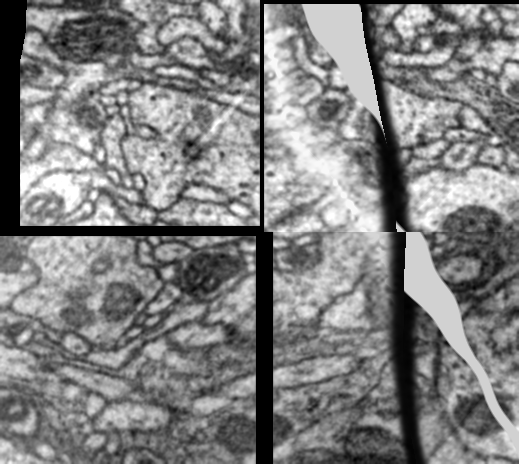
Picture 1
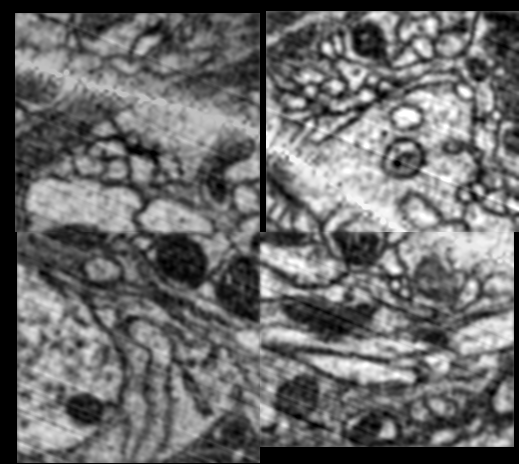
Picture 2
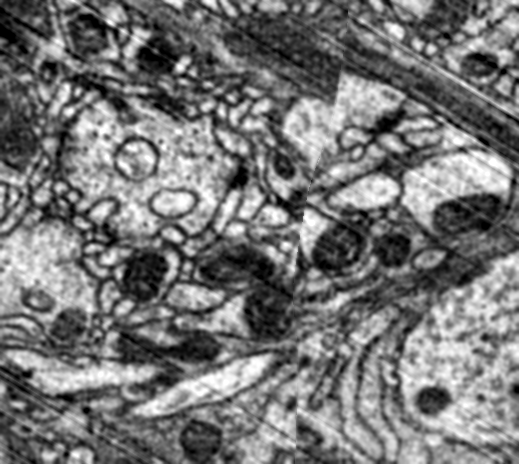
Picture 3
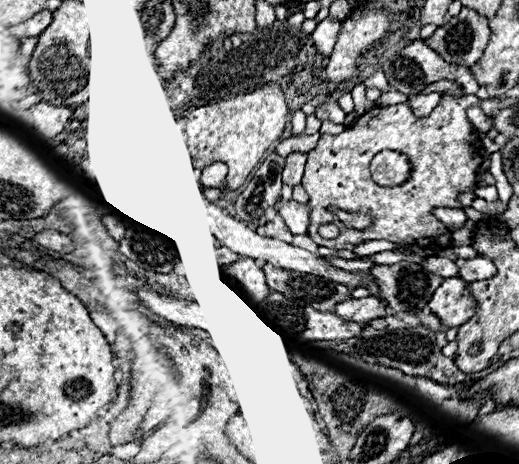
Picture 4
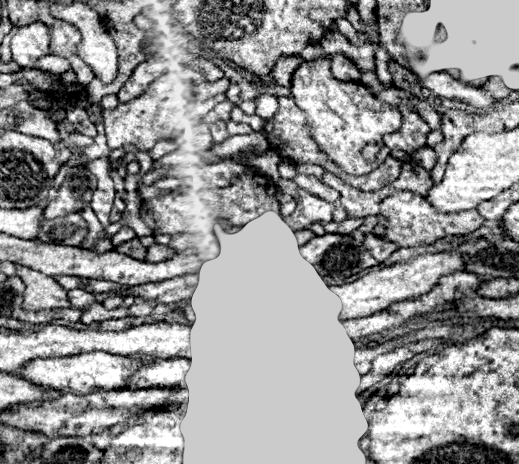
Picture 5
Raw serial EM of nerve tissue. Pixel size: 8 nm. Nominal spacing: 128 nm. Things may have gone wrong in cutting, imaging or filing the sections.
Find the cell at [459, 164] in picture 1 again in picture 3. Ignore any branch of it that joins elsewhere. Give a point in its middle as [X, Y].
[392, 143]

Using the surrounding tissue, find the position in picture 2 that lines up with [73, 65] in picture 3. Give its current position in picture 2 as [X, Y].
[459, 63]

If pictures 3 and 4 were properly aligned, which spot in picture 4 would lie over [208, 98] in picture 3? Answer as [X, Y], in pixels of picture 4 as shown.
[334, 109]

